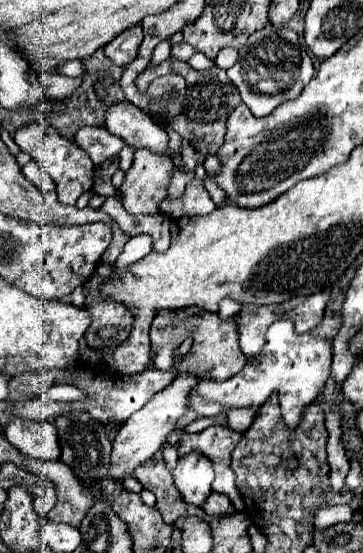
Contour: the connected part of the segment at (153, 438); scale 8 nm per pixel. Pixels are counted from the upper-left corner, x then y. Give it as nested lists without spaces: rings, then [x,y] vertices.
[[[179,374],[165,390],[155,394],[141,410],[137,410],[117,432],[113,440],[113,450],[111,450],[111,466],[109,466],[109,476],[115,482],[123,482],[127,476],[133,474],[137,466],[147,462],[165,442],[165,438],[171,434],[177,418],[187,412],[187,398],[191,392],[191,386],[195,386],[195,376],[191,374]]]

